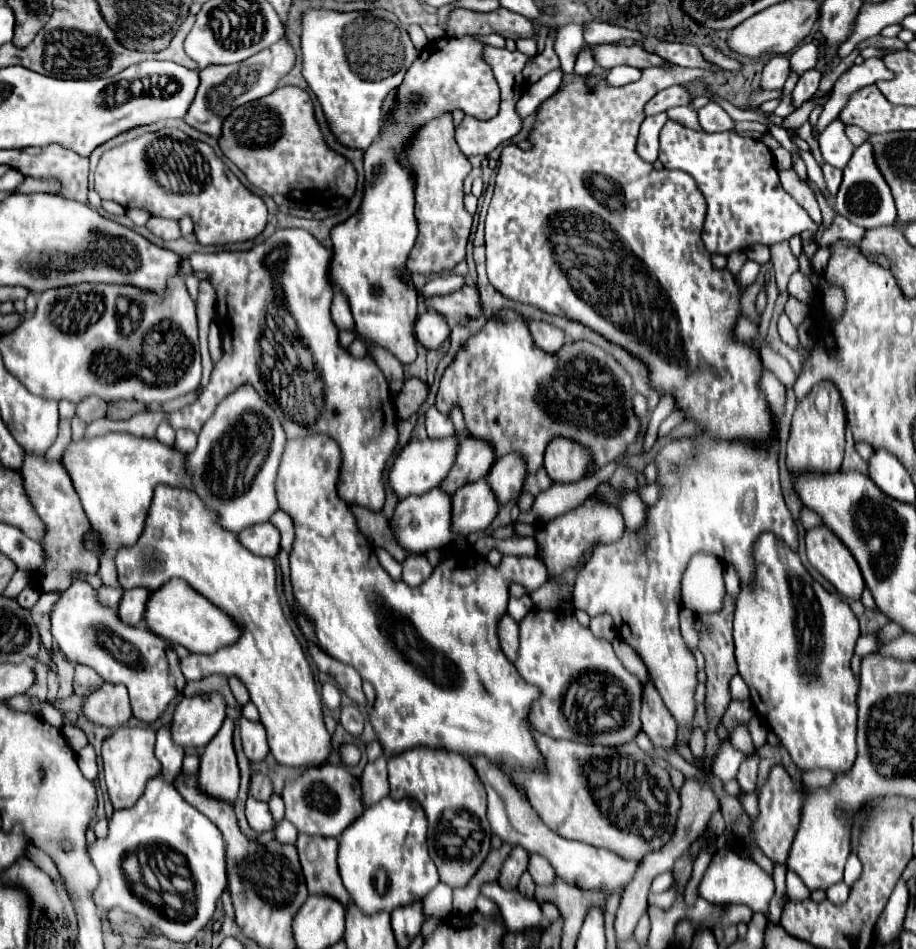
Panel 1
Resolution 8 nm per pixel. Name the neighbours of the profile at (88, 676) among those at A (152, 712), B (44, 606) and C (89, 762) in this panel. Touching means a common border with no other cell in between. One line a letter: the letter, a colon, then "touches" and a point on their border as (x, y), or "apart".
A: touches (93, 669)
B: apart
C: apart

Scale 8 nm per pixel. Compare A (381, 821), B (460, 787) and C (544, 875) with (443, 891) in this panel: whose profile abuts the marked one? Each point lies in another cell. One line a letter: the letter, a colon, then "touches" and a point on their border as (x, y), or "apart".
A: touches (431, 890)
B: touches (447, 885)
C: apart

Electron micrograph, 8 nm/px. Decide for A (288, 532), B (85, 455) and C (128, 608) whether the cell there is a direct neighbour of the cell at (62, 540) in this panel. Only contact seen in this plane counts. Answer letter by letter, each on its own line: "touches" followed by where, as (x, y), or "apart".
A: apart
B: touches (77, 496)
C: apart

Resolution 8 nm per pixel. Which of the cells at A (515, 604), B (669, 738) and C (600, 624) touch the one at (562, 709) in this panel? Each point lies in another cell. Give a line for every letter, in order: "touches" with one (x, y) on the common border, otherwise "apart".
A: touches (525, 614)
B: touches (640, 708)
C: touches (599, 637)

